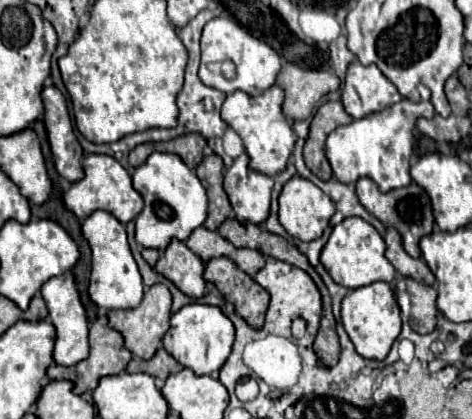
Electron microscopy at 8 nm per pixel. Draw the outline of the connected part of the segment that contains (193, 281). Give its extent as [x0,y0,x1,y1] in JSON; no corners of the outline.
[154,241,206,297]

